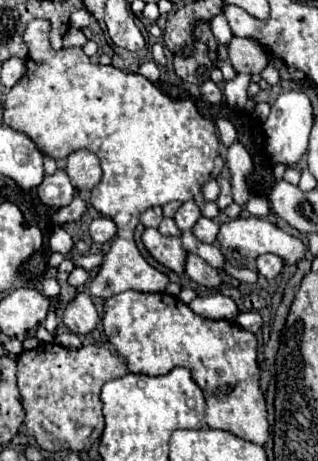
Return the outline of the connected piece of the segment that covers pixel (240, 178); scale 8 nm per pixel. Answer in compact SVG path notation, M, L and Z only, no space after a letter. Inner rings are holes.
M233 143L227 151L227 167L231 171L231 187L233 187L233 201L247 201L249 191L245 185L247 173L253 169L251 155L241 143Z

